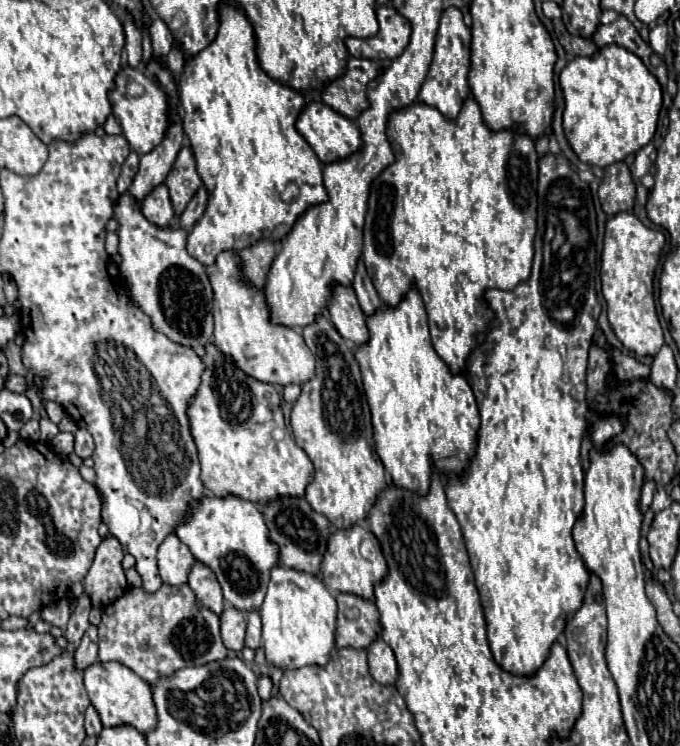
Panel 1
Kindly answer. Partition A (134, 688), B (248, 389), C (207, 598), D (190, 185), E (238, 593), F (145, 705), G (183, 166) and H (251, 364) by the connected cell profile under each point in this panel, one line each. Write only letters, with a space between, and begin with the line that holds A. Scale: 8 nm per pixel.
A F
B
C
D G
E
H

